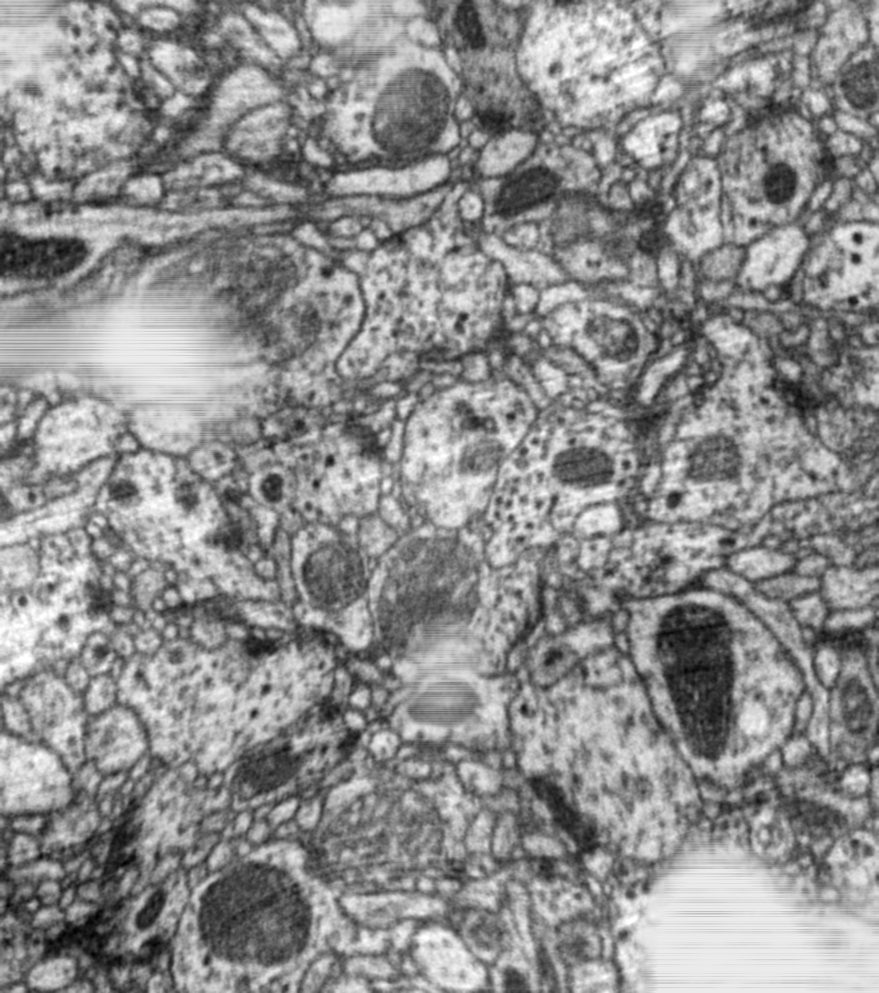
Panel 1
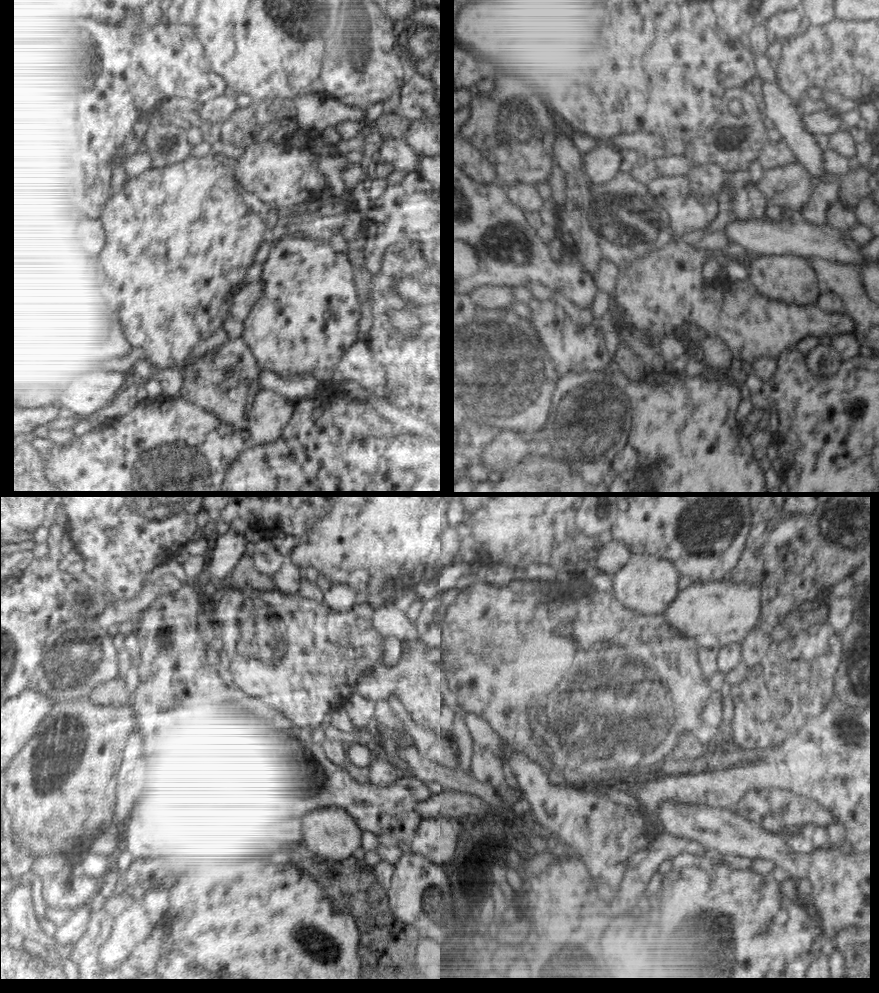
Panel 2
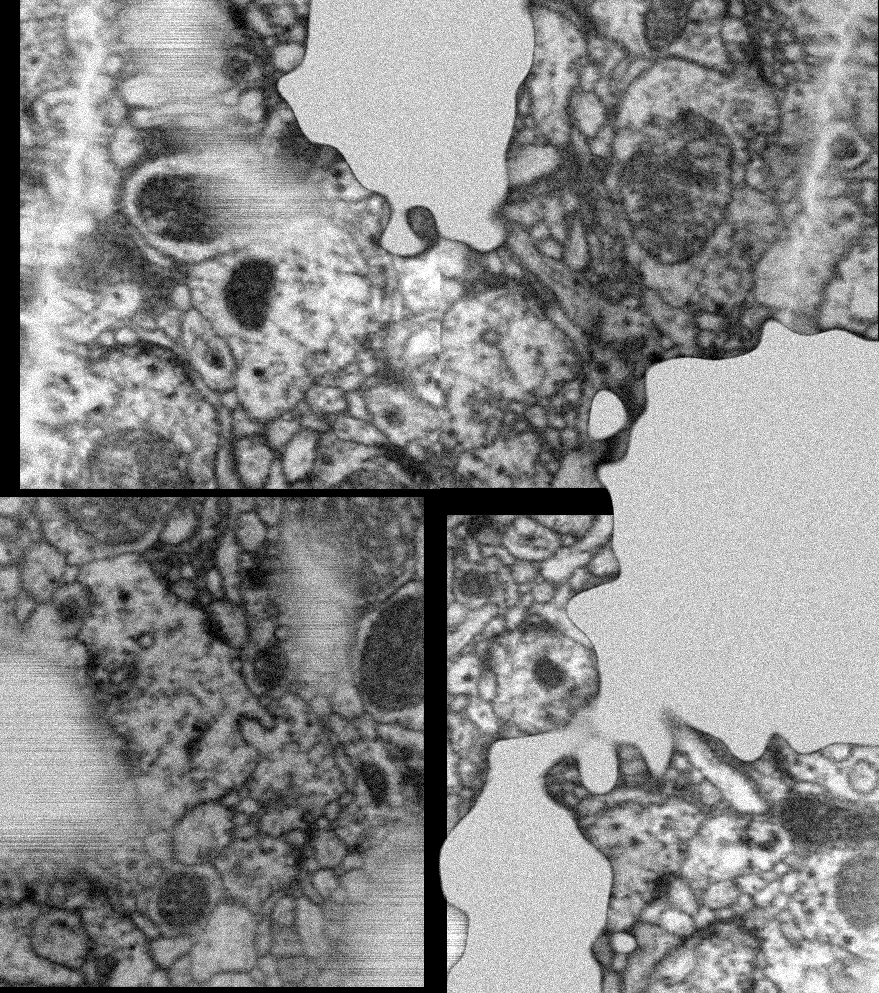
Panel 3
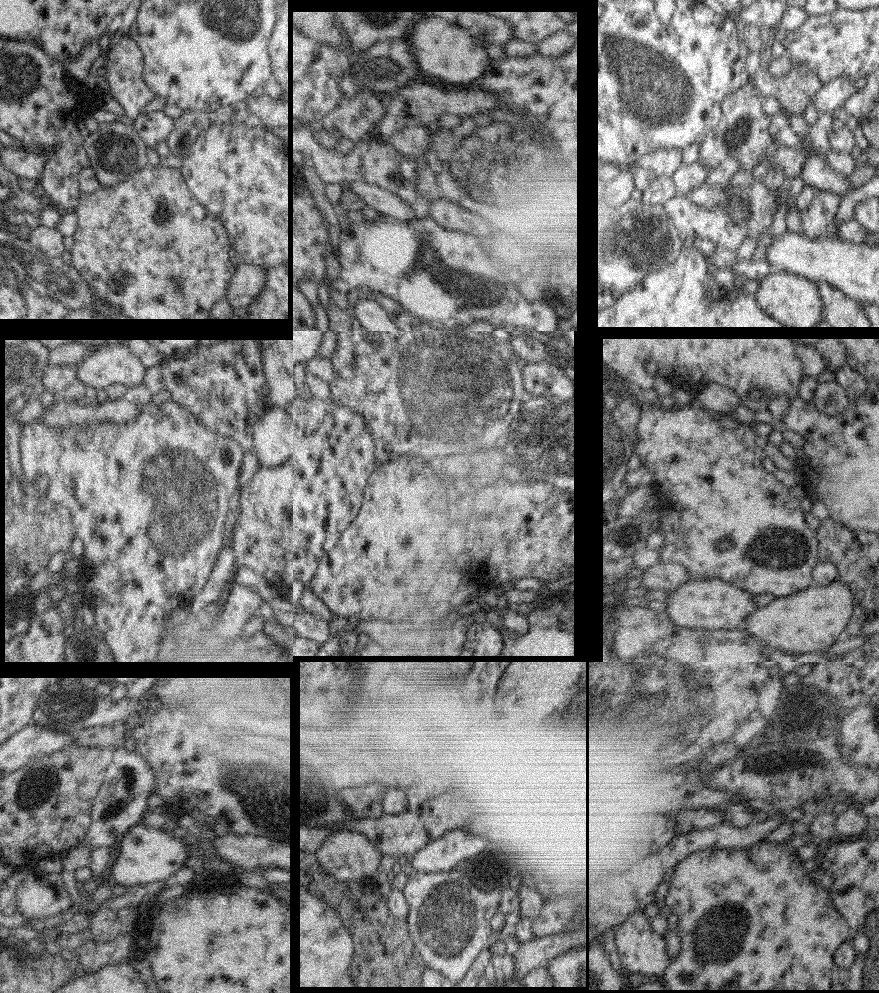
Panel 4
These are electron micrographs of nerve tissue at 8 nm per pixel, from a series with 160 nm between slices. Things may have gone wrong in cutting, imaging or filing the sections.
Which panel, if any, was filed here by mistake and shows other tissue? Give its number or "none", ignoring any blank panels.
none

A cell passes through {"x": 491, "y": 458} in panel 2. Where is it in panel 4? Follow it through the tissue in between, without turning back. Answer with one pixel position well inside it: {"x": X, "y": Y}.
{"x": 487, "y": 467}

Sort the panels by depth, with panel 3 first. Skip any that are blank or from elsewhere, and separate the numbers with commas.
3, 1, 4, 2

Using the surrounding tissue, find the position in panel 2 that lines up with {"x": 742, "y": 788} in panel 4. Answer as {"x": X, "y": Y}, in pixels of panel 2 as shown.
{"x": 711, "y": 800}

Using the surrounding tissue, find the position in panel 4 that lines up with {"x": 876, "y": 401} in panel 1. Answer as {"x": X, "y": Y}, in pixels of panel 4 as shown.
{"x": 19, "y": 562}

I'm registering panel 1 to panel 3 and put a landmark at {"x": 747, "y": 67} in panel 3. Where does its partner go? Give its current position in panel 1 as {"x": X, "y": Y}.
{"x": 364, "y": 377}

